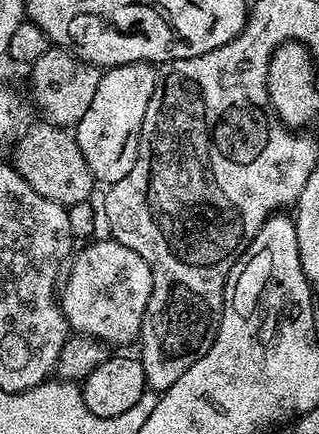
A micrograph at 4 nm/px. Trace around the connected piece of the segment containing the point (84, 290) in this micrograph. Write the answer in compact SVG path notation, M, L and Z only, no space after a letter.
M111 238L93 239L83 246L81 252L79 249L71 257L58 292L60 309L68 319L69 329L82 336L103 340L109 346L128 344L131 340L133 343L140 334L146 302L150 302L150 266L146 266L134 250Z

